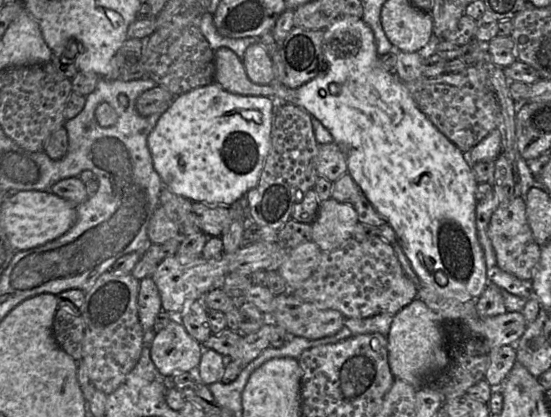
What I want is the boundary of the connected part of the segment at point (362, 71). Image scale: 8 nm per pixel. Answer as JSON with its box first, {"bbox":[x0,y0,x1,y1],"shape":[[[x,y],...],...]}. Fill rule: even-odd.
{"bbox":[215,16,488,301],"shape":[[[340,16],[336,19],[324,30],[323,50],[325,71],[301,87],[292,89],[273,82],[267,85],[253,83],[247,76],[243,60],[229,48],[221,47],[215,51],[215,82],[234,94],[267,96],[274,101],[293,103],[321,121],[345,154],[347,172],[395,231],[397,242],[421,285],[432,288],[444,298],[477,301],[488,279],[476,228],[475,192],[478,183],[472,171],[473,164],[417,107],[396,73],[387,72],[381,67],[373,31],[362,18]],[[437,271],[447,277],[445,286],[436,282]]]}

